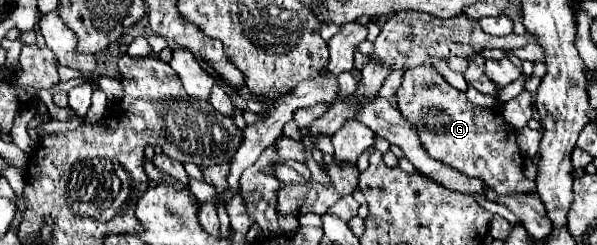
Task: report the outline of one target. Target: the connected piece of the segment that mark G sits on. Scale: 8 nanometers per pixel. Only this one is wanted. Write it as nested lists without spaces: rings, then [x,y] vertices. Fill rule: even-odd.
[[[430,64],[406,70],[396,98],[398,110],[416,126],[422,146],[432,158],[484,180],[504,196],[512,192],[536,192],[534,180],[528,180],[522,170],[524,160],[516,144],[516,130],[506,124],[502,114],[474,106],[464,92],[452,88]]]

